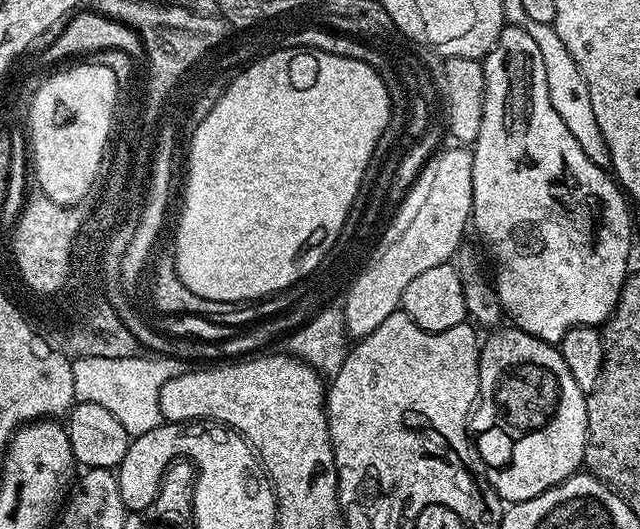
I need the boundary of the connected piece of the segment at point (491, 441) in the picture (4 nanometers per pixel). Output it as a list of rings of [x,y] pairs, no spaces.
[[[513,325],[506,326],[487,334],[490,336],[487,339],[485,336],[481,344],[478,353],[478,401],[470,416],[468,430],[480,463],[482,459],[484,478],[502,500],[512,504],[528,501],[552,489],[583,466],[586,458],[588,409],[587,392],[582,391],[580,385],[576,385],[568,365],[564,365],[561,350],[555,344],[540,341]]]

